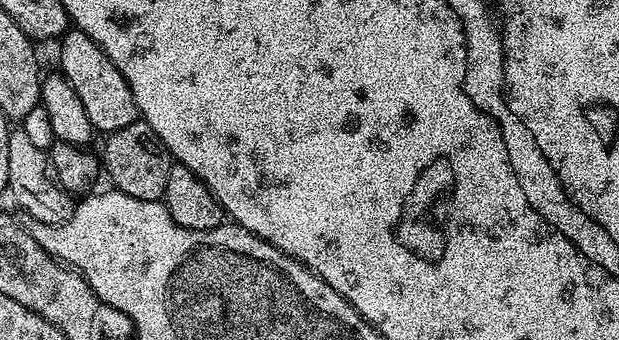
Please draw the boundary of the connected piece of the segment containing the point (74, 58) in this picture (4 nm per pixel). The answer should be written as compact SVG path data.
M77 29L67 30L61 36L61 43L62 48L58 51L58 63L62 66L59 67L60 74L68 81L68 85L72 85L72 89L76 89L76 97L80 97L84 113L88 113L88 121L92 121L95 132L119 131L124 129L124 125L139 122L138 106L132 97L132 89L128 81L124 81L120 69L112 65L104 49L100 49L92 37Z

